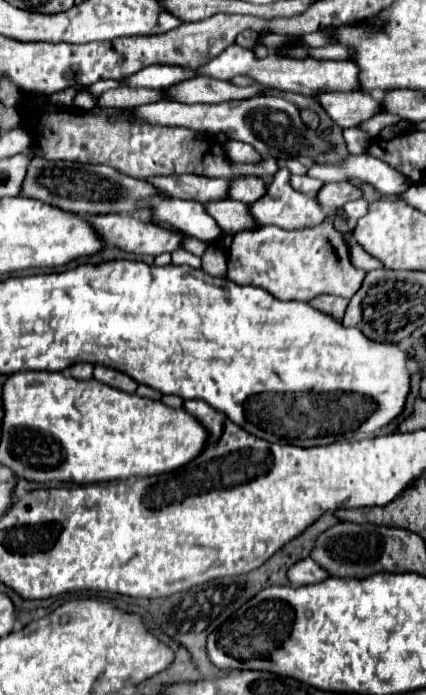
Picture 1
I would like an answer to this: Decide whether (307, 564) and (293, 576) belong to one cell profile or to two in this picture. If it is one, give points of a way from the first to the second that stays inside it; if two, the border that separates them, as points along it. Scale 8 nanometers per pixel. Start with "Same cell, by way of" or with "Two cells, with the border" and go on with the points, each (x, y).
Same cell, by way of (300, 569)

